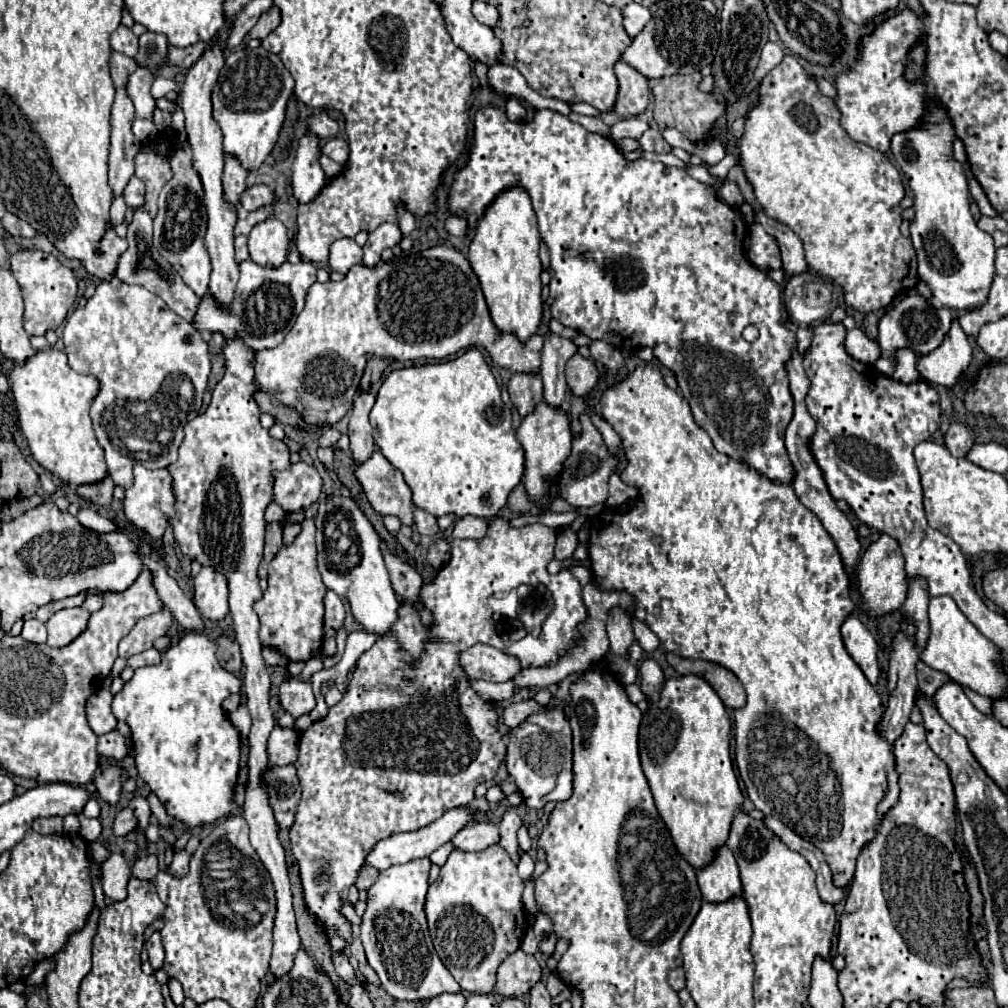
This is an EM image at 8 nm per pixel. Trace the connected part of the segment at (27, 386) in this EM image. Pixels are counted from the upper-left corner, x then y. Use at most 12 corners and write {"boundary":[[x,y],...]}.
{"boundary":[[57,347],[9,377],[33,459],[71,485],[107,465],[99,381]]}

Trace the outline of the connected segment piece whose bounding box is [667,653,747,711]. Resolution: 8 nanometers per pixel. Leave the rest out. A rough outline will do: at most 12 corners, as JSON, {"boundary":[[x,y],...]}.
{"boundary":[[667,653],[681,675],[705,677],[727,709],[745,707],[745,689],[729,669]]}

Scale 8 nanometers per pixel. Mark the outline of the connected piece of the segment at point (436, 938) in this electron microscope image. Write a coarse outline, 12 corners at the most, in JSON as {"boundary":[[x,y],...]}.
{"boundary":[[501,845],[455,849],[429,885],[433,945],[491,993],[529,929]]}

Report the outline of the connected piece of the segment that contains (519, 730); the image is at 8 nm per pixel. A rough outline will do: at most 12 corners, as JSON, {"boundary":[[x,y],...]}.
{"boundary":[[561,709],[511,729],[505,763],[527,807],[573,790]]}

